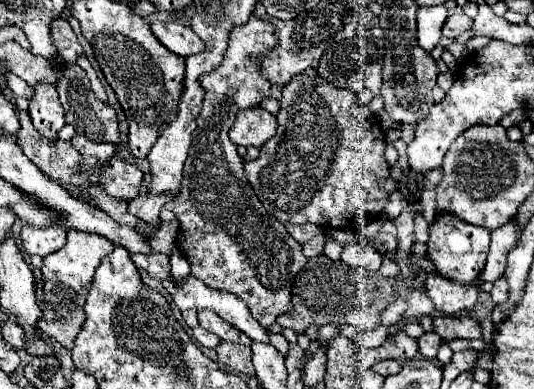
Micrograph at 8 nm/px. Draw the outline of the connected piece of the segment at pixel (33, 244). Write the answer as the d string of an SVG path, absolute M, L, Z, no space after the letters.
M23 226L21 230L21 242L27 254L51 254L65 246L67 230L63 228L49 228L49 230L37 230L33 226Z

